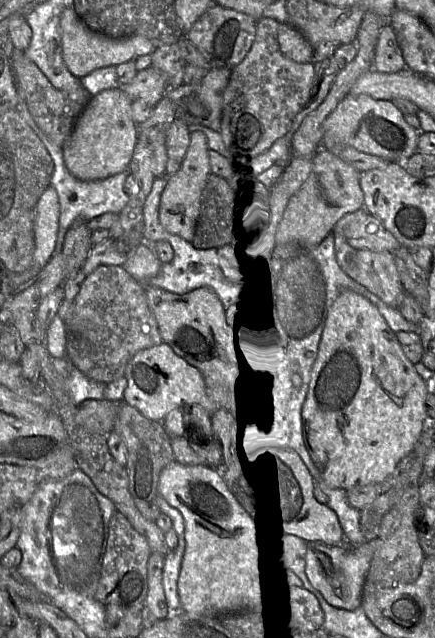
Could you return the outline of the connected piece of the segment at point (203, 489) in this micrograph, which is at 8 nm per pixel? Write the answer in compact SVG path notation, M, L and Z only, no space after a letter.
M174 460L163 469L160 475L159 484L158 484L158 495L164 498L170 506L178 509L184 518L186 546L185 546L185 552L184 552L184 556L182 560L180 575L178 578L178 594L179 594L181 605L183 609L186 611L186 613L221 615L221 614L229 614L229 613L243 611L243 610L246 610L247 608L250 608L251 606L260 605L260 601L262 599L266 599L266 590L267 591L283 591L283 606L284 606L284 601L286 599L286 570L284 571L283 561L280 560L275 550L272 548L269 542L264 538L263 529L251 518L251 516L247 513L247 511L242 506L242 504L238 501L238 499L234 496L234 494L229 490L223 477L217 471L217 469L206 466L206 465L183 465Z

